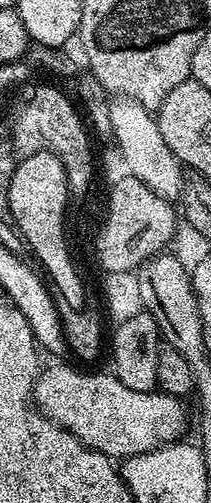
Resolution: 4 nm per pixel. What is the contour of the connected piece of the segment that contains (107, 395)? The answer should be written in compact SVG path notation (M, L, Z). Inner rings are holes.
M52 365L43 370L36 378L34 401L41 413L48 420L70 431L86 447L97 449L113 459L127 459L138 453L157 449L160 445L170 445L185 436L184 428L188 425L188 413L184 410L185 402L168 393L153 391L143 393L133 391L116 378L115 372L79 373L68 365Z

